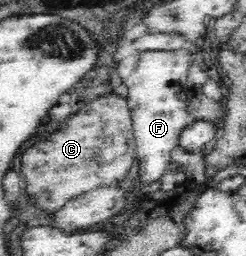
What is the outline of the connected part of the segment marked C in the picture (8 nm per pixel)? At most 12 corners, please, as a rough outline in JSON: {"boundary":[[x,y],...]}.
{"boundary":[[113,93],[31,146],[20,168],[37,207],[119,185],[136,158]]}

